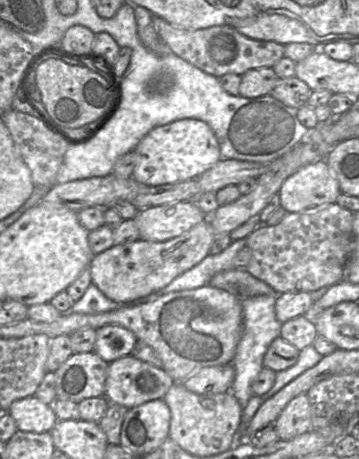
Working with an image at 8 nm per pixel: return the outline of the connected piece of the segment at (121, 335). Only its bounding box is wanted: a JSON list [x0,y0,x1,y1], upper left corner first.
[94,324,137,361]

